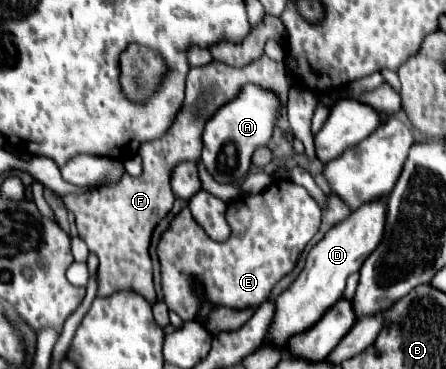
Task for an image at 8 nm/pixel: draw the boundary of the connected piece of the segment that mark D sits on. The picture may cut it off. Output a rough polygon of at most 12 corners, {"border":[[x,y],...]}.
{"border":[[386,198],[366,202],[308,252],[276,298],[266,340],[308,330],[376,250]]}

